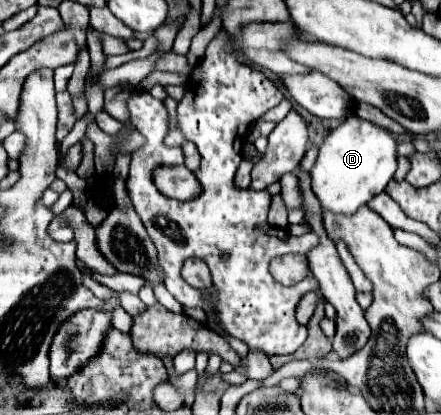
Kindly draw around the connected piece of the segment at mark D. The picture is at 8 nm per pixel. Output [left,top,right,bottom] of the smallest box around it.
[310,115,398,215]

